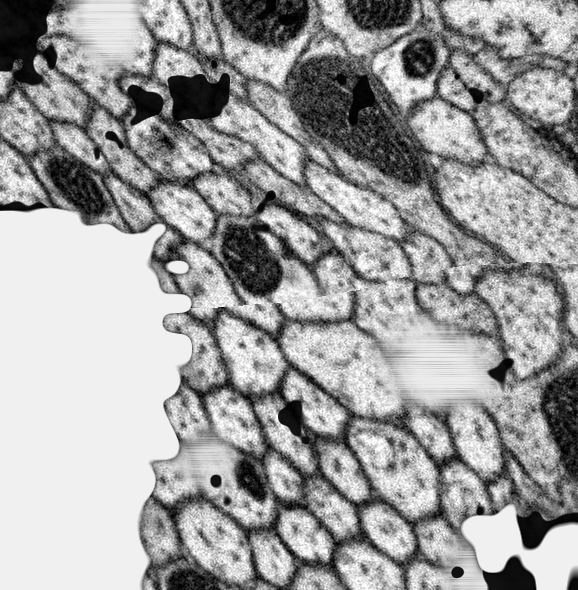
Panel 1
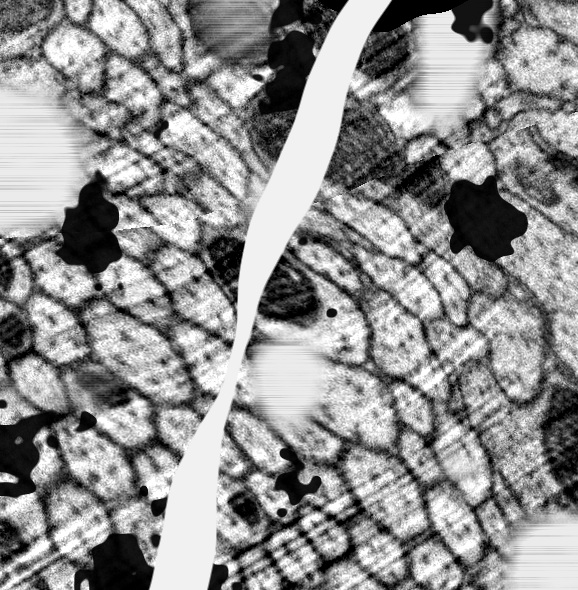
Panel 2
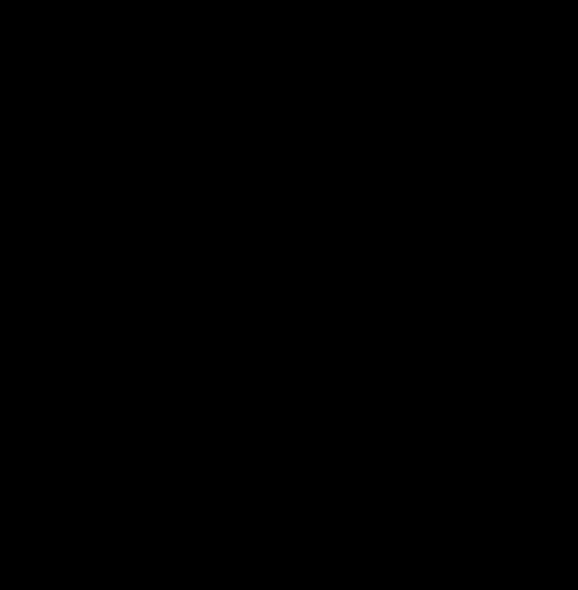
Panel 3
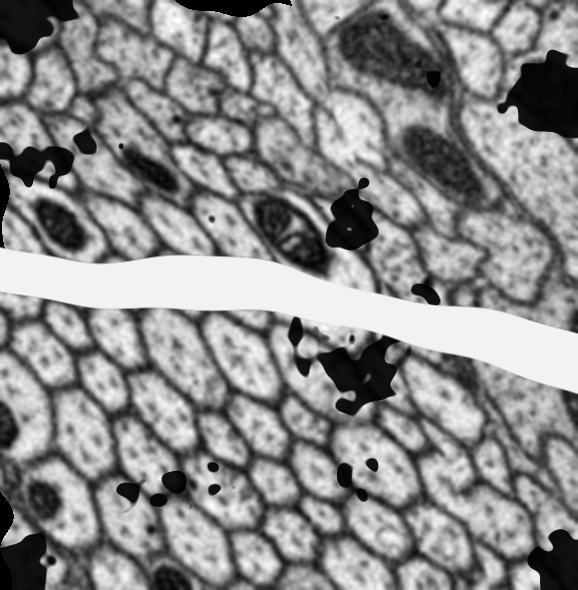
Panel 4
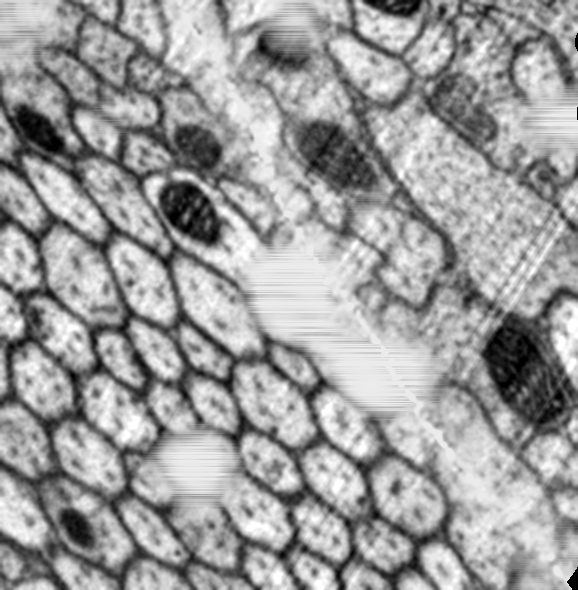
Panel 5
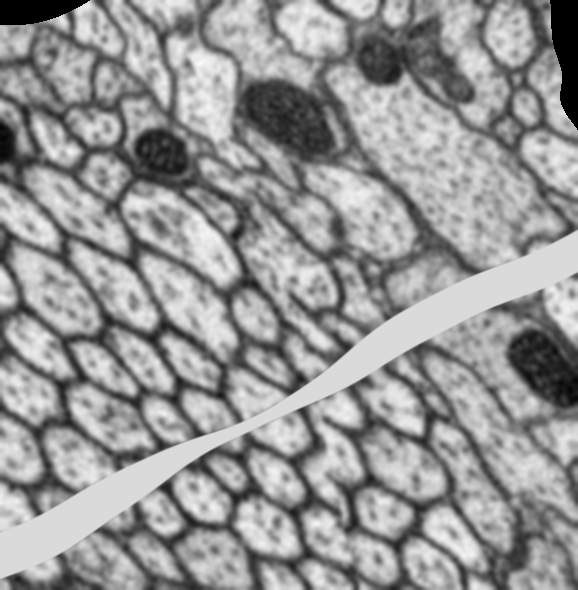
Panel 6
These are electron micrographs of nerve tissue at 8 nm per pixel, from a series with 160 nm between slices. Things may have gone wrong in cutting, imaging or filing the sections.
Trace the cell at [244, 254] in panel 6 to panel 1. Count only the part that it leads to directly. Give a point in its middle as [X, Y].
[385, 307]

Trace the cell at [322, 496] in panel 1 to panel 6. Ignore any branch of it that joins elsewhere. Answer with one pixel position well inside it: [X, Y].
[229, 471]

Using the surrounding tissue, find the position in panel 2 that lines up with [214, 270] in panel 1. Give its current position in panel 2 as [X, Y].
[223, 301]

